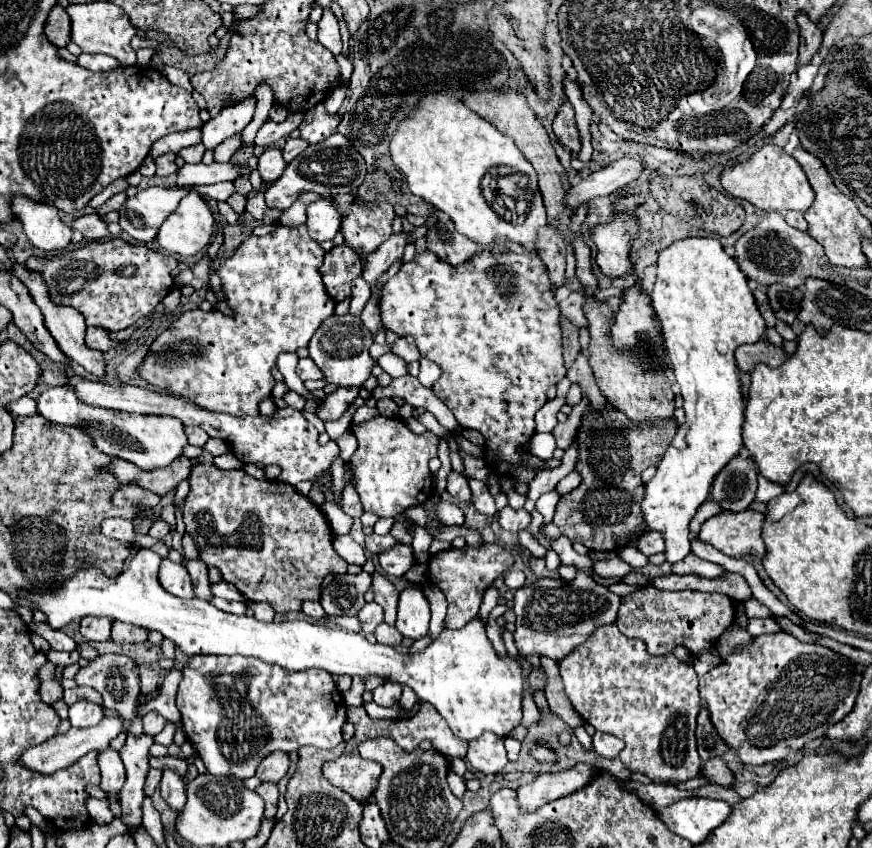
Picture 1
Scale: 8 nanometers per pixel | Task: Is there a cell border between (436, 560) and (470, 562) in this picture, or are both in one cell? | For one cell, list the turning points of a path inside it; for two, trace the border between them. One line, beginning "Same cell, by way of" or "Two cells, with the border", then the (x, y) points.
Same cell, by way of (453, 565)

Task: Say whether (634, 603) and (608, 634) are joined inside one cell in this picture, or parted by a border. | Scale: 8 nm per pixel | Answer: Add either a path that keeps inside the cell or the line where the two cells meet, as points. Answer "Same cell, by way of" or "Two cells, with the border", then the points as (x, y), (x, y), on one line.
Two cells, with the border (615, 622), (618, 630), (624, 636), (642, 640), (646, 645), (646, 650), (651, 655), (663, 656), (664, 654), (673, 653)

